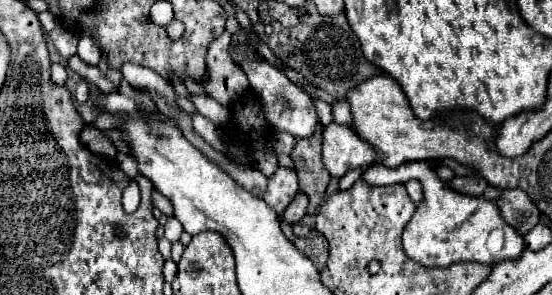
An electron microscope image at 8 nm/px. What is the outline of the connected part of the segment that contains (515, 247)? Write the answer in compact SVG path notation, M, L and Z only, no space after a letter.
M427 162L401 164L393 170L377 164L363 172L363 180L373 186L406 183L410 179L417 179L423 184L423 204L419 204L403 230L403 250L417 264L423 264L425 268L449 268L455 262L497 264L503 260L517 260L525 250L523 236L519 236L519 232L501 218L493 200L485 200L483 196L463 196L445 188L445 182L435 176L435 170L431 170Z

